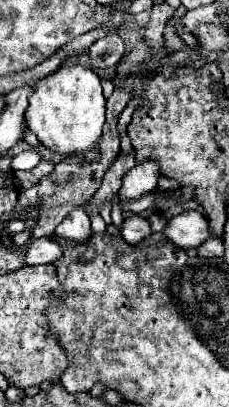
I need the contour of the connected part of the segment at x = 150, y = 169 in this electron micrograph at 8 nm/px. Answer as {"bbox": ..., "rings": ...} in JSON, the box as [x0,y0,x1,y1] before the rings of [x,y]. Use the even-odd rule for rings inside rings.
{"bbox":[119,160,161,200],"rings":[[[143,160],[137,162],[125,176],[123,176],[123,186],[119,190],[121,200],[131,200],[131,198],[139,198],[143,194],[149,194],[157,188],[157,180],[159,180],[161,172],[155,160]]]}

